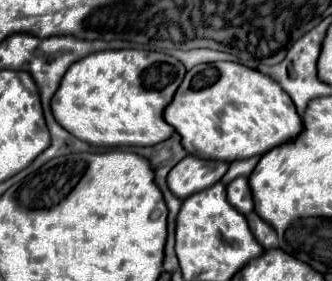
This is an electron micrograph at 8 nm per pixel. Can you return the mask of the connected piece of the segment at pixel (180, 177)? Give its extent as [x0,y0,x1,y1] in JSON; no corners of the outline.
[167,156,229,200]

